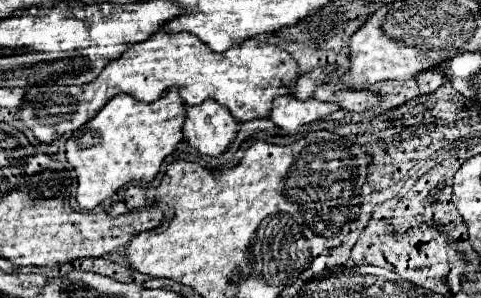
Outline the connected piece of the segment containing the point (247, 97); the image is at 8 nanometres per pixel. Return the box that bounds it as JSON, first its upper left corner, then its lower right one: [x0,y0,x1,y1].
[17,32,301,146]

